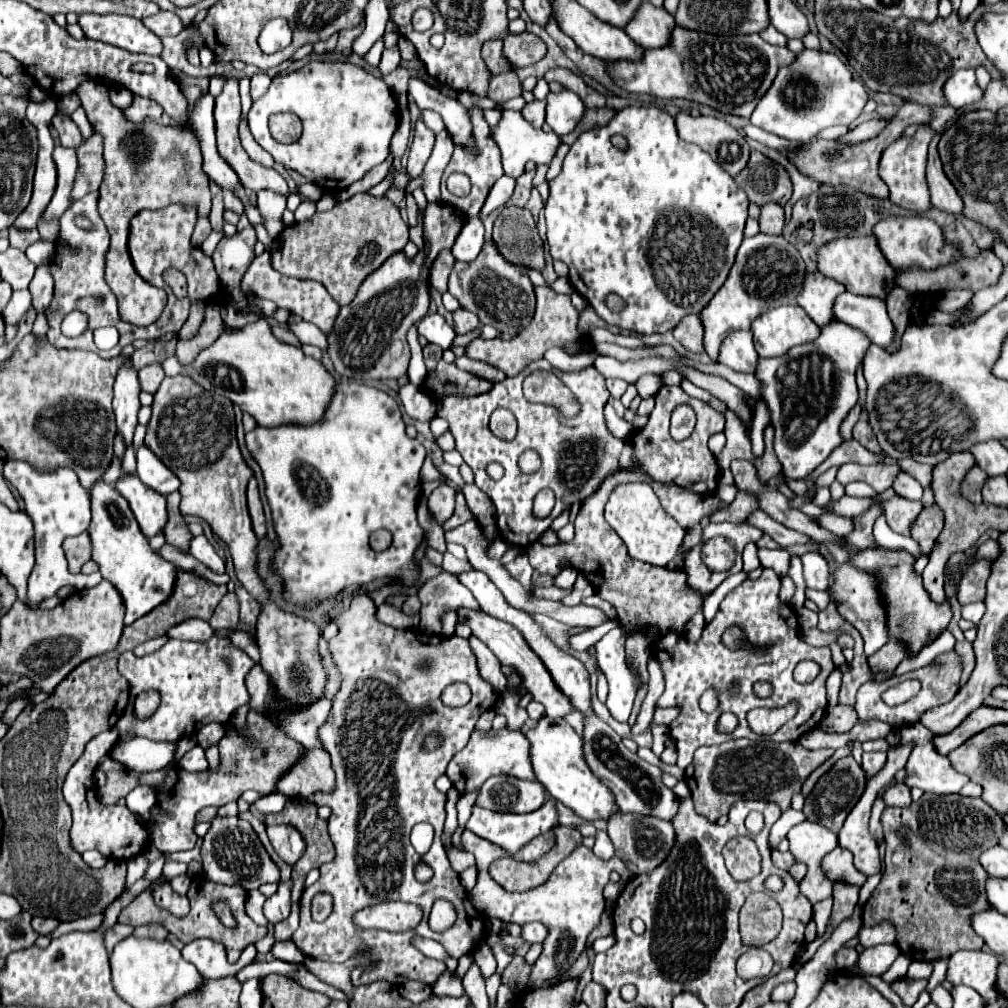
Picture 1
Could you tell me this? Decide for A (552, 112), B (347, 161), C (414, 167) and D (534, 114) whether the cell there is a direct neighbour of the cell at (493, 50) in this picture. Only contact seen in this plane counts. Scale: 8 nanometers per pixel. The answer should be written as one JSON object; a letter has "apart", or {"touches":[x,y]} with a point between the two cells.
{"A":"apart","B":"apart","C":"apart","D":"apart"}

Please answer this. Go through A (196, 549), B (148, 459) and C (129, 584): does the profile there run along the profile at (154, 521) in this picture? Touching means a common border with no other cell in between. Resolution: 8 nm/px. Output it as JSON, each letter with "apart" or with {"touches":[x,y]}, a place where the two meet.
{"A":"apart","B":{"touches":[149,486]},"C":{"touches":[131,511]}}

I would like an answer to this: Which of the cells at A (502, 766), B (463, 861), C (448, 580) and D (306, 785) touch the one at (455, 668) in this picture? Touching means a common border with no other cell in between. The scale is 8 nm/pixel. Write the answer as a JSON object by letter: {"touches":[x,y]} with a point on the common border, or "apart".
{"A":{"touches":[458,751]},"B":{"touches":[449,861]},"C":{"touches":[428,633]},"D":{"touches":[333,773]}}

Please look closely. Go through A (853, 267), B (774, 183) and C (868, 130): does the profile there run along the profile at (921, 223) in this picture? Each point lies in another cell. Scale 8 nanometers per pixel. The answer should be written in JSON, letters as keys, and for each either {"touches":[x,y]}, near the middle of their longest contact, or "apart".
{"A":{"touches":[883,252]},"B":"apart","C":"apart"}

